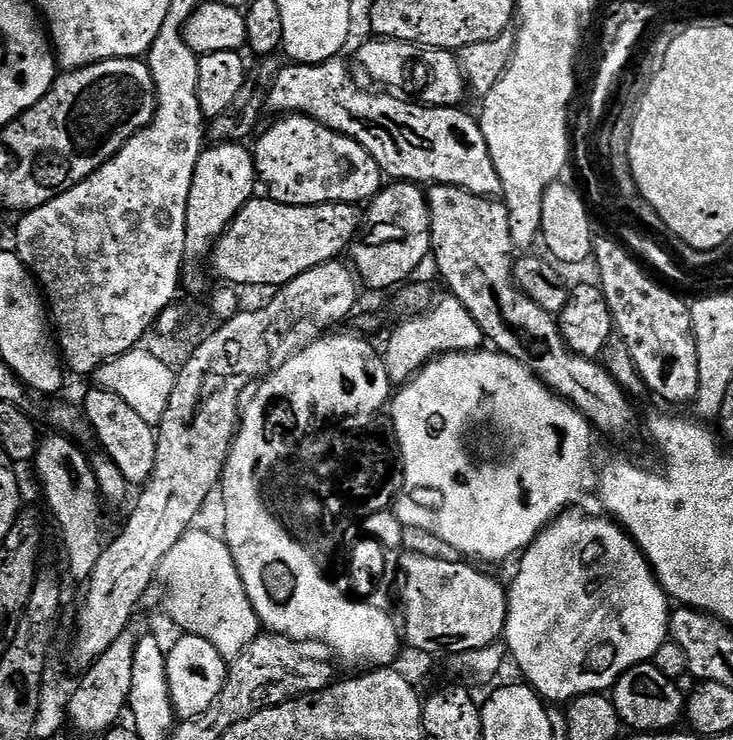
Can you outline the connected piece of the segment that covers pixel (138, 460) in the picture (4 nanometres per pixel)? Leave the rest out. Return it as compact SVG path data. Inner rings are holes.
M93 387L91 391L82 399L82 407L95 443L104 447L101 448L103 455L109 456L118 470L122 470L129 485L147 484L156 461L156 428L150 422L145 422L127 402L122 402L118 394L110 394L110 390L98 387Z

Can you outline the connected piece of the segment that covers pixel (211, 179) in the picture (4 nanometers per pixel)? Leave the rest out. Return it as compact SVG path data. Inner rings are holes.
M243 143L238 144L212 144L211 146L205 147L204 151L201 152L198 158L198 166L194 166L194 182L190 182L190 202L186 202L186 250L184 251L185 257L189 261L200 260L211 253L216 239L219 238L225 230L228 228L228 223L232 221L233 218L237 216L242 210L242 206L246 206L246 202L253 199L258 192L258 177L256 174L256 158L251 151L248 152L244 149L245 145Z

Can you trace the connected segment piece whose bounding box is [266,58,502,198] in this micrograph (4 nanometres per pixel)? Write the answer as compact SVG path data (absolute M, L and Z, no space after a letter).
M344 58L327 60L321 64L287 65L276 77L271 77L268 86L268 102L266 105L272 114L299 114L316 120L330 130L349 136L358 142L378 162L381 173L396 182L415 182L421 186L445 184L458 186L470 194L478 194L489 198L499 197L502 193L502 178L498 178L498 170L494 170L494 162L490 158L490 150L486 146L486 138L480 129L480 121L475 115L463 112L463 107L430 108L427 104L413 102L380 90L363 92L356 88L352 81L352 72Z

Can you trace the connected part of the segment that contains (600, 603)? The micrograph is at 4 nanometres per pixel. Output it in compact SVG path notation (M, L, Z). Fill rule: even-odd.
M565 510L544 528L535 542L525 548L519 557L520 569L516 572L512 584L508 588L508 621L504 627L503 643L507 645L507 655L520 667L520 672L528 687L535 690L541 700L552 706L564 706L578 699L579 696L594 694L595 692L607 693L630 670L639 664L652 662L658 650L669 639L668 617L670 615L670 601L663 586L656 580L648 559L642 554L639 546L632 541L632 537L611 518L600 516L587 516L584 512Z

